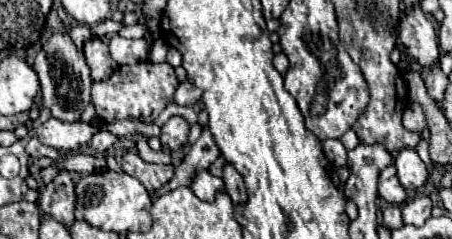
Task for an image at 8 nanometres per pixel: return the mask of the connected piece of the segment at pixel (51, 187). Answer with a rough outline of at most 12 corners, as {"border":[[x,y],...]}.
{"border":[[67,169],[45,187],[43,213],[73,223],[75,185]]}

